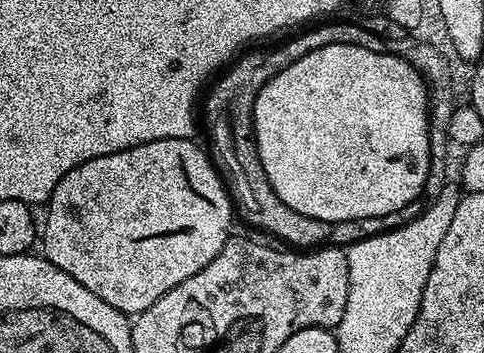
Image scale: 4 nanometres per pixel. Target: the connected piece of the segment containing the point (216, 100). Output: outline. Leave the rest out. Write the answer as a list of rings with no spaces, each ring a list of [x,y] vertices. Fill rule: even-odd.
[[[298,34],[295,38],[290,38],[287,42],[272,47],[271,50],[247,49],[221,71],[222,79],[211,88],[210,95],[206,98],[207,118],[218,119],[209,123],[208,126],[215,133],[215,142],[219,143],[221,152],[219,157],[222,158],[222,162],[226,162],[226,170],[230,170],[230,182],[234,182],[234,189],[229,194],[236,207],[237,217],[239,214],[251,228],[258,232],[262,231],[262,210],[254,206],[254,170],[258,170],[262,165],[253,140],[254,97],[258,95],[265,82],[272,76],[276,76],[276,72],[280,72],[285,66],[292,64],[300,56],[304,56],[311,48],[312,41],[310,42],[309,36]],[[230,146],[235,154],[233,158],[229,154]]]

